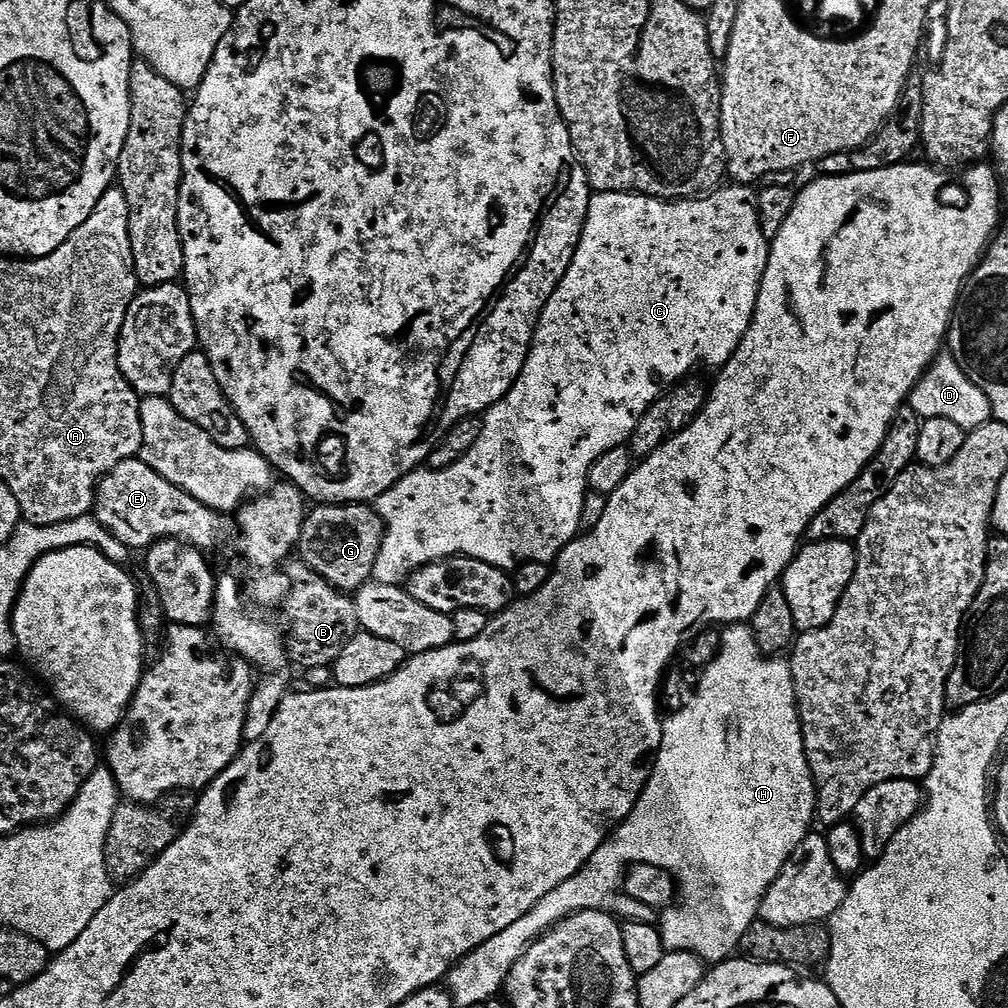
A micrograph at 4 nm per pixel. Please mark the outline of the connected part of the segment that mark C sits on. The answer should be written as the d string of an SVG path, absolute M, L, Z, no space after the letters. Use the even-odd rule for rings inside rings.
M732 182L729 185L729 188L720 186L691 200L655 200L652 196L637 196L634 192L598 192L589 199L578 250L562 282L558 282L554 294L542 310L536 333L532 335L532 349L522 366L522 374L516 379L511 390L495 406L483 413L484 425L482 434L478 434L478 442L474 442L468 453L458 458L458 462L454 462L449 468L435 472L433 468L421 466L409 476L402 477L394 487L386 490L374 501L376 513L384 519L382 550L372 571L372 580L375 583L403 585L414 570L433 564L436 560L446 560L450 556L478 558L482 562L490 562L490 566L505 570L515 570L521 564L530 562L551 565L560 557L564 547L581 535L584 499L590 496L590 466L594 466L594 462L598 462L598 458L602 458L606 450L627 445L642 414L646 414L652 403L660 399L665 392L675 388L685 378L691 377L700 360L713 370L723 368L724 363L738 350L746 330L752 324L756 299L768 265L770 241L762 234L760 211L756 209L757 193L742 184Z

